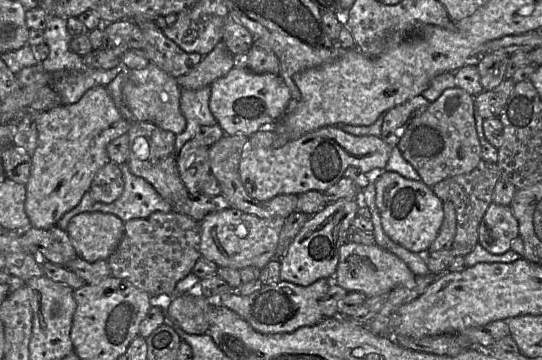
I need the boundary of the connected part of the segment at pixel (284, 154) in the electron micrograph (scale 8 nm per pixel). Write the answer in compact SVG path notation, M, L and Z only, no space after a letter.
M336 126L307 132L279 148L273 147L275 134L273 130L255 132L241 154L241 183L249 196L258 201L268 201L281 194L323 193L343 177L348 167L358 168L364 174L384 170L392 150L380 137L355 136Z

